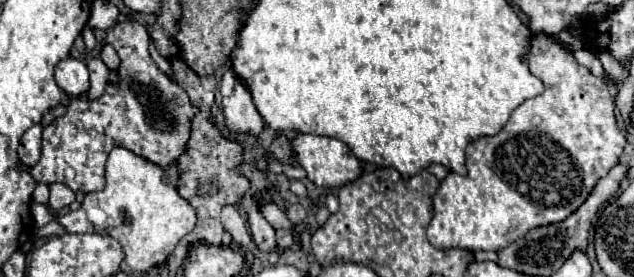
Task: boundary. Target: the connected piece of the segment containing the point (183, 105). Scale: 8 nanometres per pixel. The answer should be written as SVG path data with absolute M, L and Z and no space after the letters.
M131 20L107 30L107 44L115 48L121 60L117 82L109 82L97 100L85 96L71 98L67 114L43 128L41 160L29 168L37 182L61 182L73 192L81 190L85 194L99 192L105 188L105 162L115 146L131 150L163 170L179 164L181 154L187 152L191 120L199 114L199 108L191 104L179 84L157 68L149 54L149 40L147 28Z

